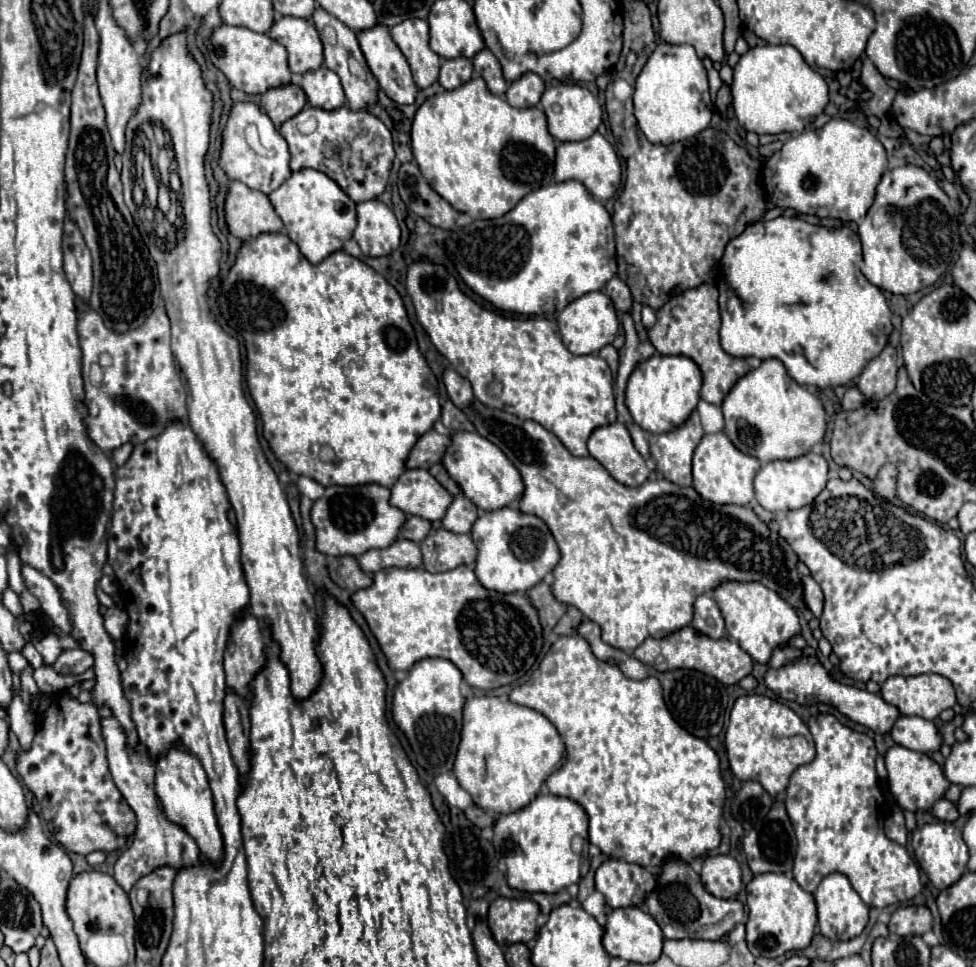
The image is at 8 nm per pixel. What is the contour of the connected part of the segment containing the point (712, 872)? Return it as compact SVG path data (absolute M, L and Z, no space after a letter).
M708 856L700 872L702 884L716 898L736 898L740 892L740 864L732 856Z

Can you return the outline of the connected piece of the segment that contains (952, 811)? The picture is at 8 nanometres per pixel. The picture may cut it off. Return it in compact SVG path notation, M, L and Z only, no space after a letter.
M942 798L942 800L938 800L938 802L934 804L932 814L934 814L934 816L938 816L940 820L954 822L954 820L958 818L958 808L956 808L956 804L954 804L954 802L950 802L950 800Z

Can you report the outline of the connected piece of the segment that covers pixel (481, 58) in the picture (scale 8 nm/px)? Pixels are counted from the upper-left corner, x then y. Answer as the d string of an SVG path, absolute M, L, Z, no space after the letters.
M484 48L482 52L478 52L478 54L474 56L472 62L474 62L476 74L480 74L480 76L486 80L490 92L502 96L508 86L506 86L506 80L504 80L504 76L502 76L502 66L500 66L498 58L496 58L488 48Z

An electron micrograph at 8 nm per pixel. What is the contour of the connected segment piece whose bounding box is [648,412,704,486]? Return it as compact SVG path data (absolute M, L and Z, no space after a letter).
M698 412L672 432L652 434L648 444L656 470L678 486L692 486L692 454L702 436L704 430Z

